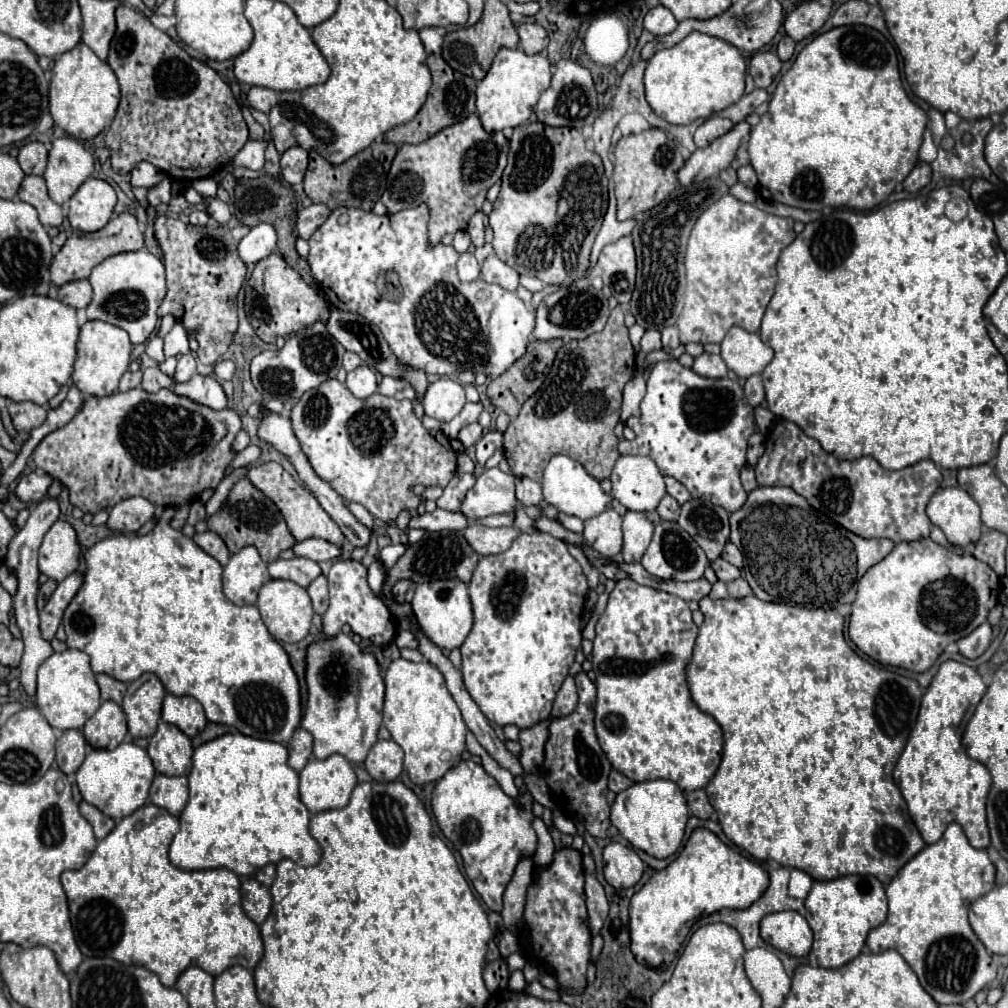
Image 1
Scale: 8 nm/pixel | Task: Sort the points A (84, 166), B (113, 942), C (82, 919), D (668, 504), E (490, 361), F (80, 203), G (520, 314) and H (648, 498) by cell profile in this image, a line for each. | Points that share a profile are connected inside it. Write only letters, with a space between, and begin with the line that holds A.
A
B C
D
E G
F
H

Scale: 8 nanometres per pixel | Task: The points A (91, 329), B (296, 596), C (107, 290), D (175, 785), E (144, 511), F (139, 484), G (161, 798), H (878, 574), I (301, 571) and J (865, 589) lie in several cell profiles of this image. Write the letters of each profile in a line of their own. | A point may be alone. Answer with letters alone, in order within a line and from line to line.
A
B
C
D G
E
F
H J
I

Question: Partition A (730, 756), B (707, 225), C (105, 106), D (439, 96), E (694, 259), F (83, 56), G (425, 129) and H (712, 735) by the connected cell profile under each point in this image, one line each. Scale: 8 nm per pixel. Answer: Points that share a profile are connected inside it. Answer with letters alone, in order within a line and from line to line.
A
B E
C F
D G
H

